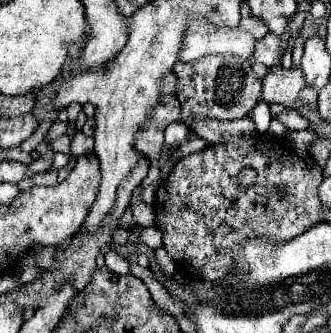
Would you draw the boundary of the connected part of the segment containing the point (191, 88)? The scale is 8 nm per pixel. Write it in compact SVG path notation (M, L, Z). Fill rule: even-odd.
M211 55L211 57L199 59L199 61L193 61L193 63L175 63L173 71L177 75L177 99L181 103L183 119L203 115L203 117L219 119L219 121L235 121L235 119L247 117L261 97L261 79L253 73L253 69L247 61L233 57L233 55Z

